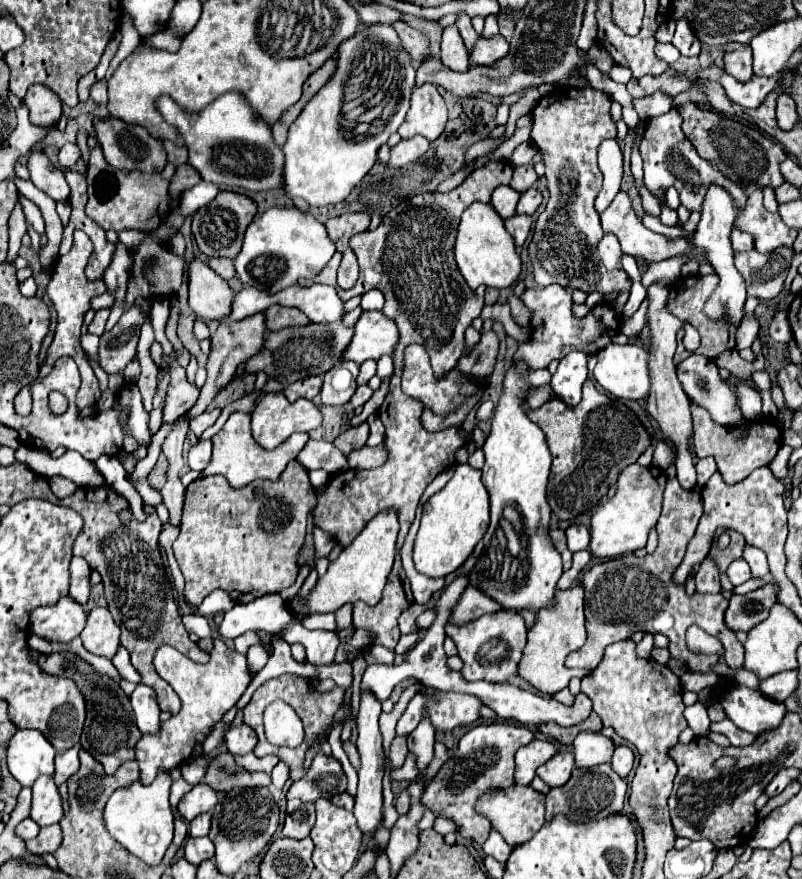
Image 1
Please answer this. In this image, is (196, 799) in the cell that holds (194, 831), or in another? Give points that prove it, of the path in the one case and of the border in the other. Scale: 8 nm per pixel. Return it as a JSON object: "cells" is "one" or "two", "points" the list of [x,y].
{"cells":"two","points":[[187,823],[193,821],[193,819],[195,819],[197,815],[201,815],[201,813],[212,812]]}

